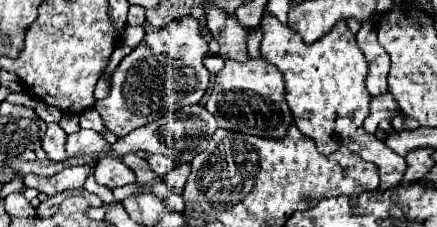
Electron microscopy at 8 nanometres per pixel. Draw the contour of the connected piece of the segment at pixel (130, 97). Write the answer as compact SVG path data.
M193 16L171 20L165 28L147 32L139 46L115 68L111 94L95 102L95 110L101 114L105 128L117 138L123 138L129 132L163 118L163 114L173 114L185 106L199 104L211 78L209 70L203 66L207 52L209 46L199 34L199 20Z

